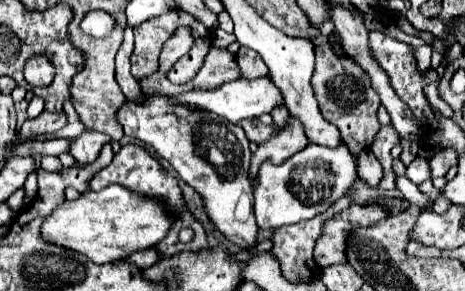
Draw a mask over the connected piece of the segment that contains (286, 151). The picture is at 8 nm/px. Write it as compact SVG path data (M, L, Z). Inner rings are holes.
M289 116L287 124L285 126L277 126L275 134L269 140L265 140L263 144L259 144L257 152L253 154L251 172L249 172L251 184L253 184L253 178L255 178L257 170L259 170L259 166L265 160L271 160L273 164L281 164L283 160L287 160L295 152L303 150L307 142L309 140L307 140L303 124L299 124L299 120L295 120L295 116Z

